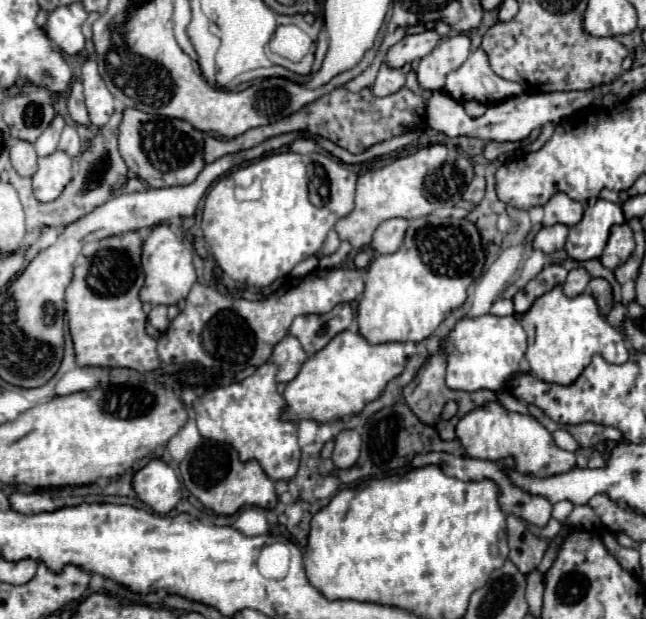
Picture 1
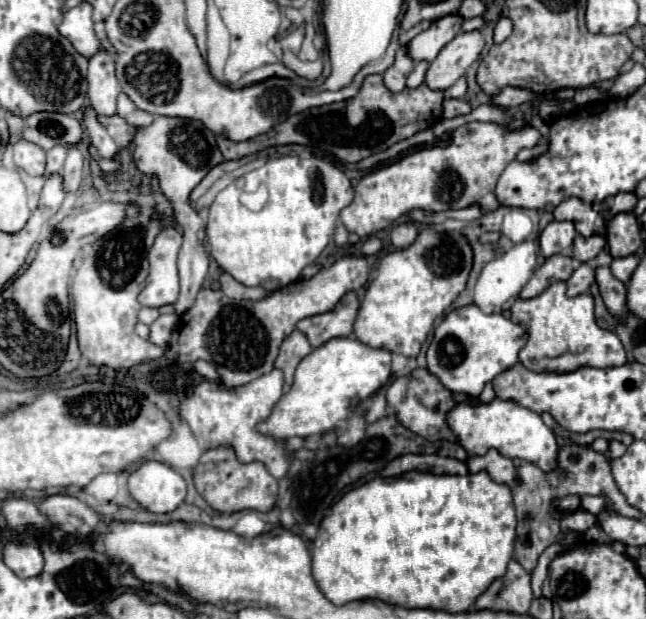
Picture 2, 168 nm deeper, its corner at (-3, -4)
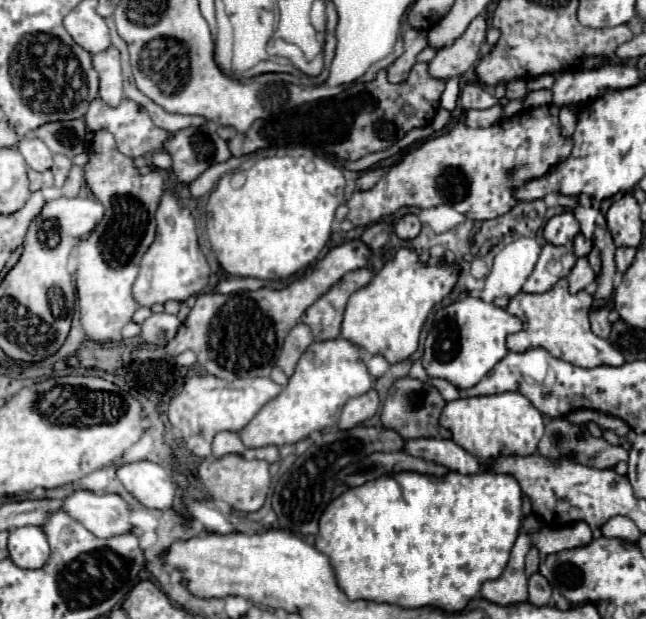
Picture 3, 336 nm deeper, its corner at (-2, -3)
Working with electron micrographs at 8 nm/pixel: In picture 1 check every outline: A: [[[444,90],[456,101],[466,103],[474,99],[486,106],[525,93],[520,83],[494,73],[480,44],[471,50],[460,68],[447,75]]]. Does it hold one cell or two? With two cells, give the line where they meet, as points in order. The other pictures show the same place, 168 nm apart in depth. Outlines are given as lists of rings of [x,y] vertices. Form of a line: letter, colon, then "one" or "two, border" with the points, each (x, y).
A: one

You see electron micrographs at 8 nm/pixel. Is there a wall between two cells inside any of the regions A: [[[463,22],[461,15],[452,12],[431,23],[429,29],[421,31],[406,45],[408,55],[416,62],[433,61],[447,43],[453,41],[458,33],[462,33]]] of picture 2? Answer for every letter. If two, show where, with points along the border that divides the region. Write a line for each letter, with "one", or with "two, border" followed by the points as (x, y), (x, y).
A: one

